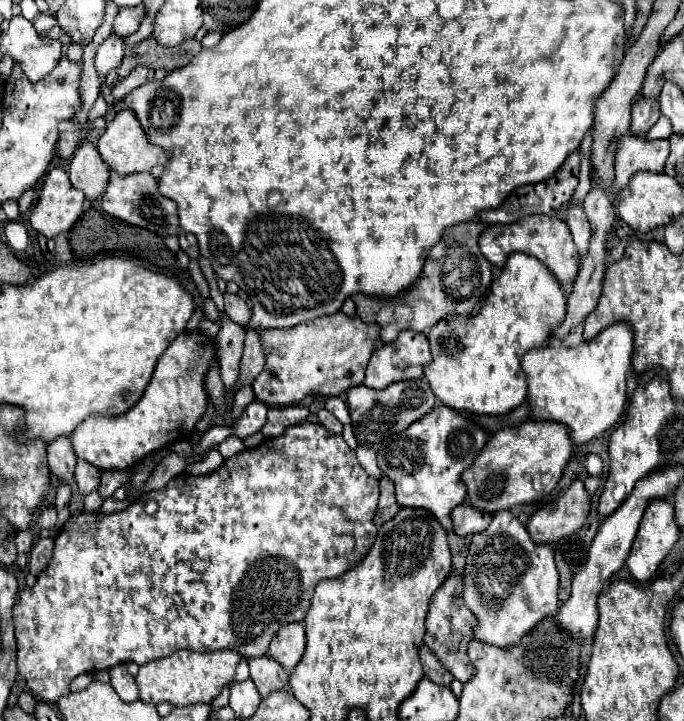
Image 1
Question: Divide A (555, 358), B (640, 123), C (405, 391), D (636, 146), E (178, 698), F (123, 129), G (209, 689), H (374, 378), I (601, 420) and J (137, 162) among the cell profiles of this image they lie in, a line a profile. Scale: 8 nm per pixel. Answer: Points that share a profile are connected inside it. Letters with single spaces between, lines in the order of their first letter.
A I
B
C
D
E G
F J
H

